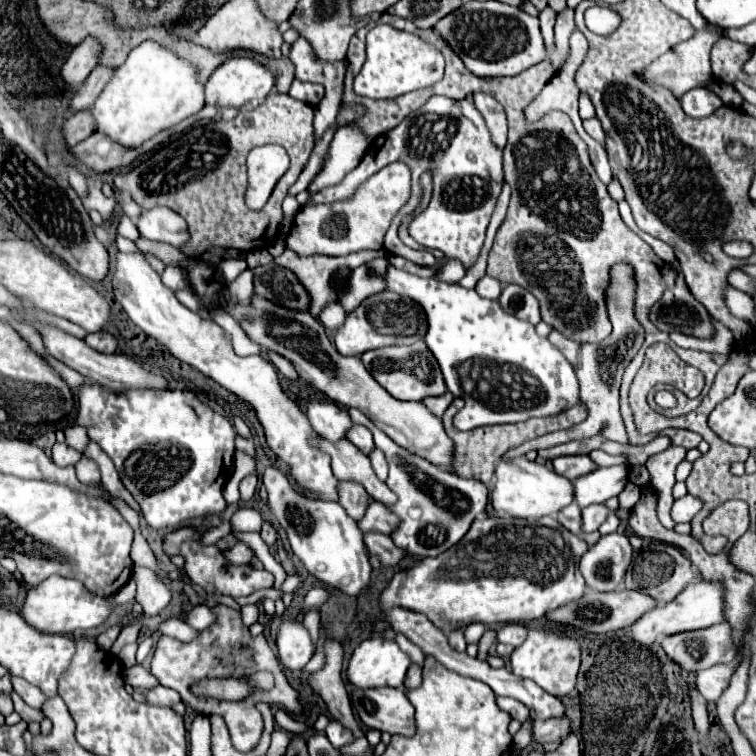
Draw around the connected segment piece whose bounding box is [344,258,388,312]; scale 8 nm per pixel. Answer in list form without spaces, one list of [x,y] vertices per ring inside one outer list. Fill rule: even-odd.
[[[376,258],[372,262],[366,262],[366,264],[358,266],[352,272],[350,284],[344,288],[344,308],[348,312],[356,310],[362,300],[366,300],[372,294],[384,290],[382,274],[386,272],[386,266],[388,266],[388,260]]]

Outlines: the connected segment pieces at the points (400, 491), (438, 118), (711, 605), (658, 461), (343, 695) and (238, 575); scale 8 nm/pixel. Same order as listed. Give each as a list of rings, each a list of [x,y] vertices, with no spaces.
[[[348,408],[348,414],[354,424],[362,424],[374,434],[376,448],[380,448],[388,460],[390,474],[386,484],[398,496],[398,502],[390,506],[390,510],[402,520],[396,532],[392,534],[394,544],[404,548],[408,554],[426,558],[438,556],[456,542],[460,542],[474,518],[486,510],[488,488],[478,480],[460,478],[454,472],[440,470],[434,464],[418,458],[416,454],[410,454],[408,450],[400,448],[380,428],[376,428],[358,408]]]
[[[446,96],[428,98],[428,102],[418,112],[408,114],[396,128],[374,138],[362,162],[340,184],[316,192],[310,202],[312,204],[346,202],[352,198],[352,194],[358,190],[362,182],[366,182],[372,174],[376,174],[380,168],[384,168],[390,162],[404,162],[406,166],[410,166],[412,190],[410,190],[410,202],[406,202],[406,206],[402,206],[396,212],[390,228],[386,230],[384,250],[388,254],[402,256],[420,266],[438,264],[438,260],[430,252],[418,252],[418,250],[406,248],[406,244],[402,244],[402,240],[398,238],[398,226],[402,218],[410,214],[420,202],[418,178],[426,170],[430,170],[430,176],[434,182],[432,200],[428,208],[410,222],[410,228],[408,228],[410,236],[426,248],[442,250],[446,260],[460,260],[466,270],[474,266],[484,244],[484,232],[490,222],[496,198],[504,184],[502,150],[490,142],[490,132],[486,130],[482,116],[474,108],[474,102],[468,98],[454,102]]]
[[[704,580],[700,584],[688,584],[672,602],[662,604],[662,606],[658,604],[656,608],[648,610],[640,620],[636,620],[630,626],[630,638],[642,646],[650,646],[660,636],[672,636],[672,634],[680,634],[680,632],[714,626],[724,620],[722,606],[724,606],[724,600],[722,600],[720,584],[712,584],[712,582],[704,582]]]
[[[672,446],[660,454],[654,454],[646,460],[646,468],[652,474],[652,486],[658,492],[658,520],[666,528],[674,528],[674,520],[670,518],[672,508],[672,486],[676,483],[676,466],[684,460],[686,448]]]
[[[326,638],[326,666],[312,672],[306,680],[306,684],[316,692],[328,706],[330,714],[340,720],[346,728],[352,728],[356,736],[362,736],[362,730],[358,722],[354,720],[350,698],[346,692],[346,686],[342,682],[342,644],[334,638]]]
[[[184,526],[184,528],[178,528],[170,534],[164,536],[162,540],[162,548],[168,556],[172,554],[180,554],[184,556],[184,574],[186,578],[200,586],[206,594],[212,594],[212,592],[222,592],[222,594],[228,594],[228,596],[250,596],[252,592],[260,590],[260,588],[270,588],[274,586],[274,576],[268,572],[268,570],[256,570],[252,568],[250,564],[242,564],[242,566],[234,566],[230,560],[224,558],[224,552],[212,544],[212,546],[204,546],[202,542],[202,534],[192,528],[192,526]]]

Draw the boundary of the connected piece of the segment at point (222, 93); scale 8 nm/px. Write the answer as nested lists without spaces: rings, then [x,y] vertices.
[[[252,58],[226,60],[206,82],[206,104],[214,108],[242,108],[252,100],[264,100],[274,88],[274,74]]]

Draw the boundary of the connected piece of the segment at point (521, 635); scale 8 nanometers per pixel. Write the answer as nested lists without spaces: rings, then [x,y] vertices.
[[[504,624],[498,630],[498,642],[510,644],[510,646],[520,646],[526,640],[526,628],[522,624]]]

